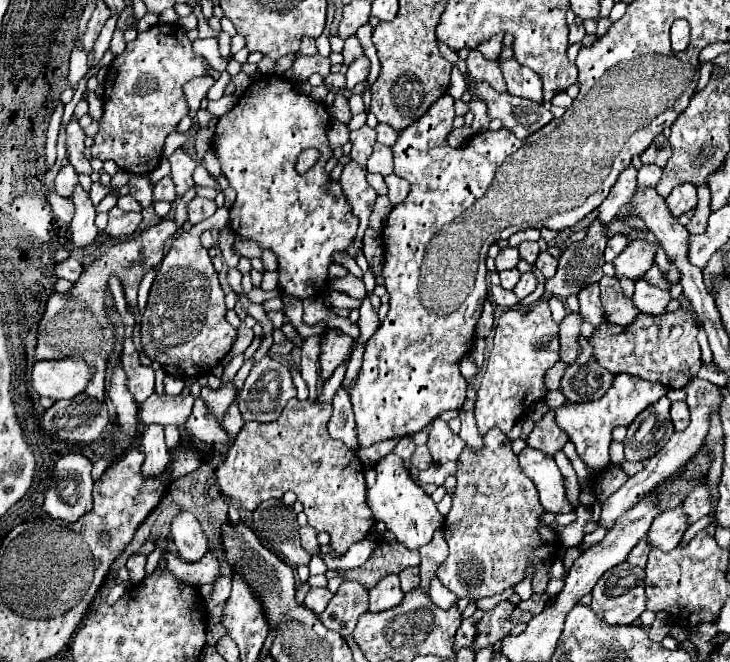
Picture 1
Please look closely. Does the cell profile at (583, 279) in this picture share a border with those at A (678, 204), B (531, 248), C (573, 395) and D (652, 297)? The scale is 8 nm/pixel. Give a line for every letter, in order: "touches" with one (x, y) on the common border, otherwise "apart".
A: apart
B: apart
C: apart
D: apart

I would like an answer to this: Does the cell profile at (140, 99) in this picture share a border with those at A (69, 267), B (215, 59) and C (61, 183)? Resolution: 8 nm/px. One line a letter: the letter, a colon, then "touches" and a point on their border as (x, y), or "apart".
A: apart
B: touches (197, 54)
C: apart

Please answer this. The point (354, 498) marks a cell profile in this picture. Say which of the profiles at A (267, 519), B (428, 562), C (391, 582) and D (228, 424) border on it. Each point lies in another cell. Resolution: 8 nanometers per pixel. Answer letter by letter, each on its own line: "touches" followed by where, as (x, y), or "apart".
A: touches (263, 502)
B: apart
C: apart
D: touches (239, 430)

